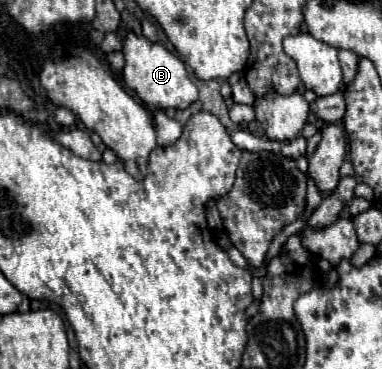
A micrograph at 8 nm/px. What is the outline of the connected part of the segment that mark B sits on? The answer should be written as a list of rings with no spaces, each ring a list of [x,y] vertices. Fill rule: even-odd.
[[[129,32],[123,44],[123,54],[125,54],[123,80],[149,108],[183,110],[197,100],[197,88],[189,80],[185,64],[181,62],[179,56],[171,54],[163,44],[153,44],[145,36],[135,36],[133,32]]]

